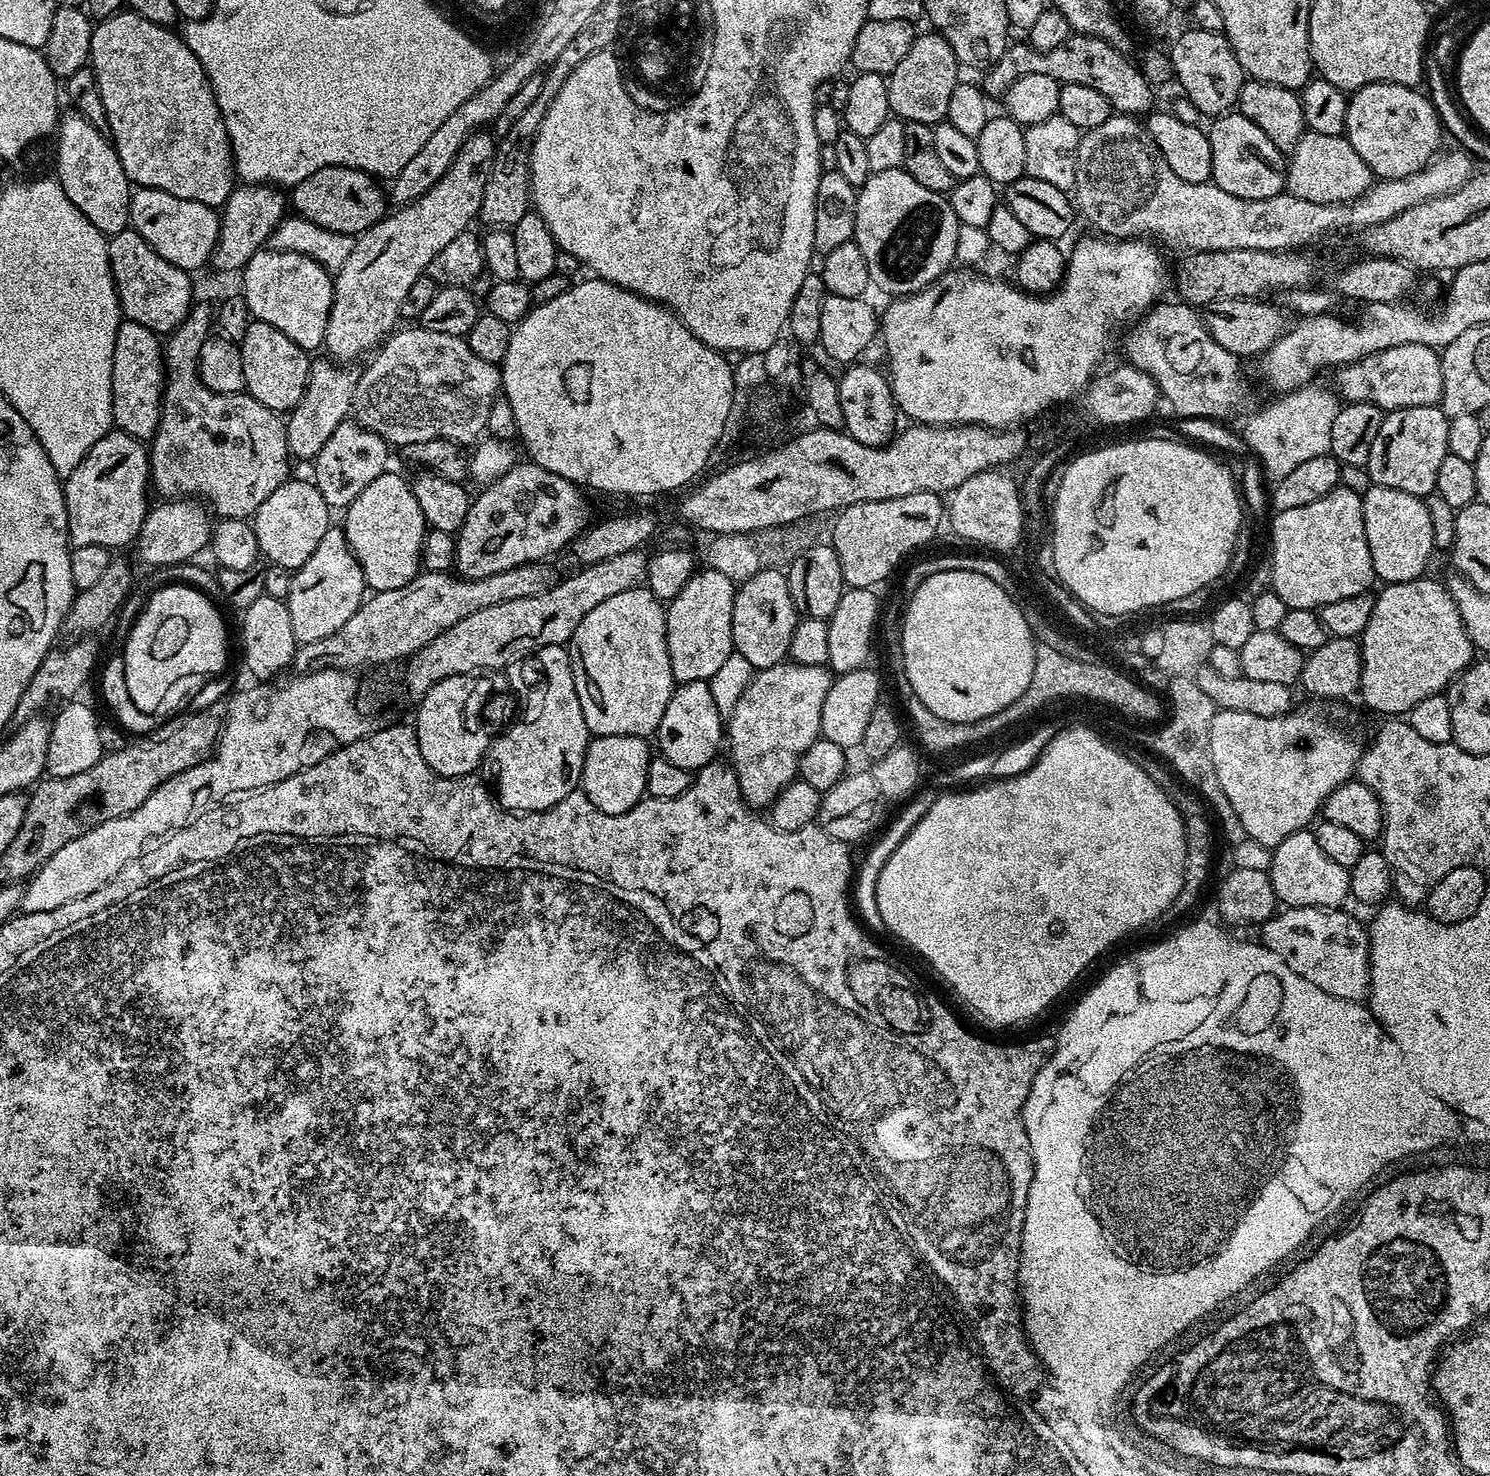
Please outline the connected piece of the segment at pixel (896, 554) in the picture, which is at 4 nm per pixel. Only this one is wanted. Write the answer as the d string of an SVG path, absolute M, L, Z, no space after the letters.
M919 492L906 494L906 498L886 498L878 502L858 502L854 506L843 509L835 517L836 525L832 528L830 543L838 554L838 562L842 566L842 578L848 588L871 588L876 582L887 581L889 575L915 548L928 544L936 536L940 528L940 520L945 519L946 504L937 493Z

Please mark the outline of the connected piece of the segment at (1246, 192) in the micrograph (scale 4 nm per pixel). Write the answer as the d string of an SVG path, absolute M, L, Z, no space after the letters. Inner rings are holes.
M1239 110L1225 112L1211 121L1212 128L1207 129L1210 142L1210 158L1212 159L1211 183L1217 184L1226 194L1234 194L1234 198L1274 198L1281 195L1286 188L1286 156L1270 138L1250 118L1246 118Z

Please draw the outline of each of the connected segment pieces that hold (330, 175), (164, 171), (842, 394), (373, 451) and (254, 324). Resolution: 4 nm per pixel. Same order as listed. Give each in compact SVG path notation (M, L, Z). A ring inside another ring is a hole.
M326 166L295 184L291 189L292 196L290 192L290 208L297 217L308 219L326 230L357 237L386 215L386 192L376 184L379 183L373 177L357 168Z
M121 10L110 18L99 21L93 27L93 38L90 42L90 67L94 70L98 90L102 94L102 102L106 106L106 118L110 118L110 139L116 146L116 153L122 162L122 170L126 170L129 181L136 188L153 188L154 190L166 190L166 194L174 194L174 198L186 198L190 202L202 202L206 206L219 209L228 199L234 187L234 165L232 162L232 144L228 141L228 131L224 125L222 114L218 110L216 96L204 72L202 62L186 46L186 42L173 31L172 28L163 28L154 22L146 22L131 10Z
M853 362L843 369L838 376L837 392L842 406L844 419L843 431L848 433L854 442L862 442L862 446L882 448L897 435L896 416L898 409L892 397L892 386L889 377L871 368L865 362Z
M355 422L340 424L338 430L334 430L334 434L330 434L326 446L322 446L322 450L316 455L314 461L314 467L316 467L314 483L324 501L328 503L329 509L347 509L348 504L354 502L354 498L358 498L358 494L362 494L362 490L366 490L366 486L370 486L370 482L374 482L374 478L378 478L378 474L385 472L389 467L388 451L390 451L388 441L384 440L377 432L366 430L361 424Z
M255 318L249 319L246 334L242 334L239 346L244 386L248 395L277 414L287 414L296 408L306 390L310 367L309 353L290 342L290 338L282 334L282 330L274 330L270 322Z

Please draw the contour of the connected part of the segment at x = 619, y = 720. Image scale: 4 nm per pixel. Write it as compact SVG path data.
M641 586L622 590L622 594L614 594L614 598L606 598L606 602L594 606L594 610L590 610L590 614L586 614L582 622L578 622L570 641L574 690L578 690L578 702L582 702L582 714L593 737L648 738L662 722L662 714L666 714L666 702L670 702L674 691L666 634L667 617L668 613L662 601L651 588Z

